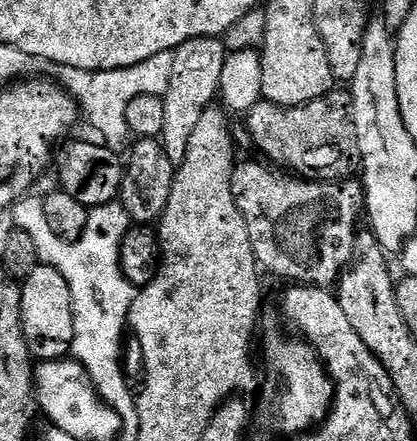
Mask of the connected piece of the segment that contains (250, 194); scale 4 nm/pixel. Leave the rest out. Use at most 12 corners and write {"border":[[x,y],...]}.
{"border":[[238,162],[258,264],[332,288],[353,262],[360,182]]}

